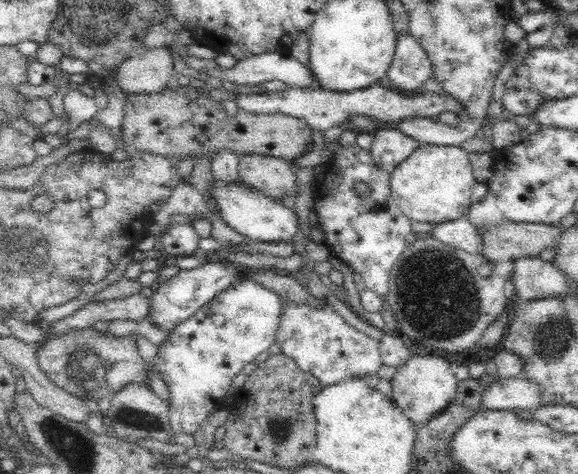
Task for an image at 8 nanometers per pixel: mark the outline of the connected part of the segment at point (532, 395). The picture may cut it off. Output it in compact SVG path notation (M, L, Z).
M522 377L502 378L489 385L480 398L481 408L490 410L506 410L518 408L531 412L540 408L540 387Z

